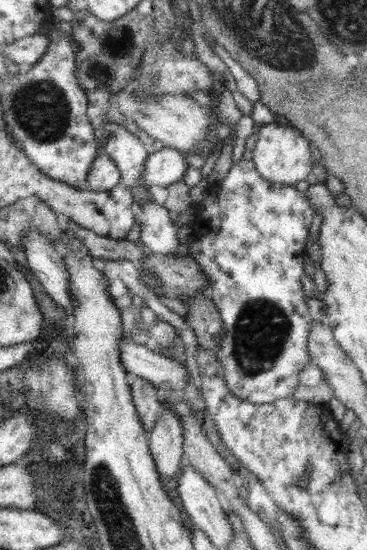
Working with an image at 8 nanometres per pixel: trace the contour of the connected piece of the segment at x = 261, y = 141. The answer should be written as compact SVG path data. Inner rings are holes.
M279 123L263 125L256 129L255 136L251 140L250 149L253 152L252 161L255 169L265 181L287 186L295 186L300 181L310 180L312 177L313 158L309 141L293 128L281 126Z

